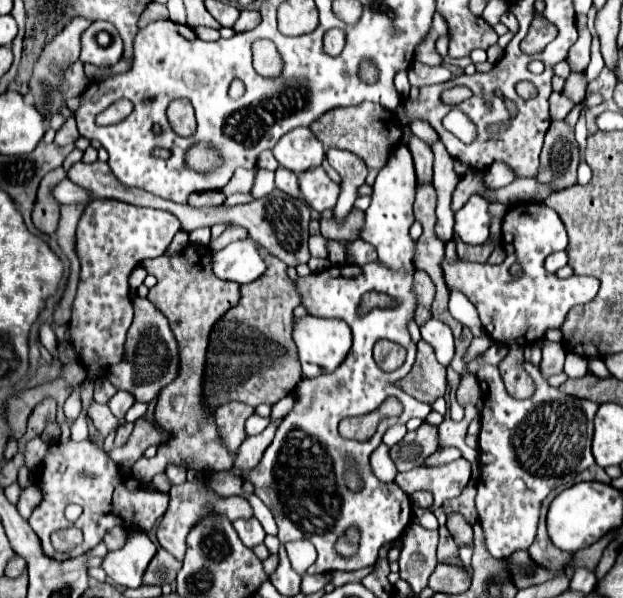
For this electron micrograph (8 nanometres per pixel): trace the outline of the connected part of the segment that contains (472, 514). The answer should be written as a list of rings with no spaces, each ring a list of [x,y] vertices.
[[[470,480],[468,486],[462,490],[462,494],[458,498],[452,498],[450,502],[446,502],[444,510],[446,510],[446,514],[460,512],[470,524],[476,524],[476,504],[474,504],[474,498],[476,498],[476,484],[474,484],[474,480]]]

